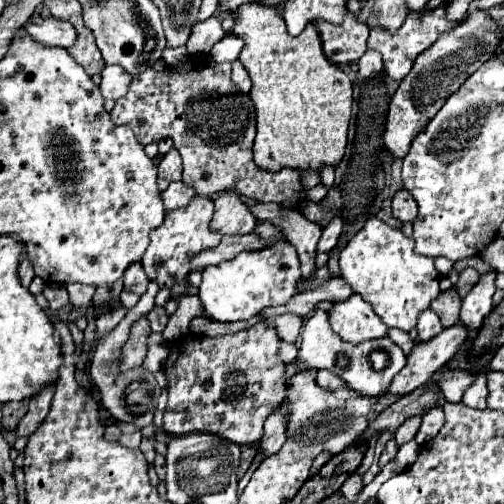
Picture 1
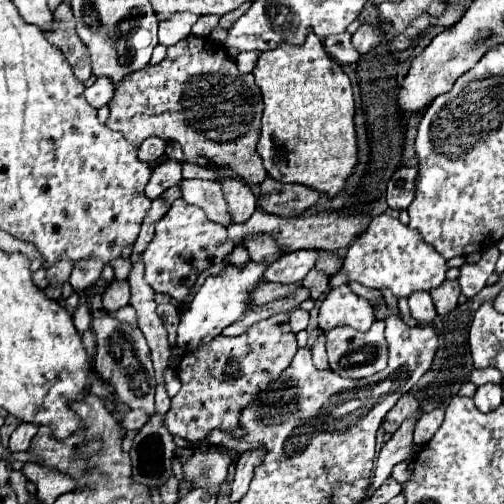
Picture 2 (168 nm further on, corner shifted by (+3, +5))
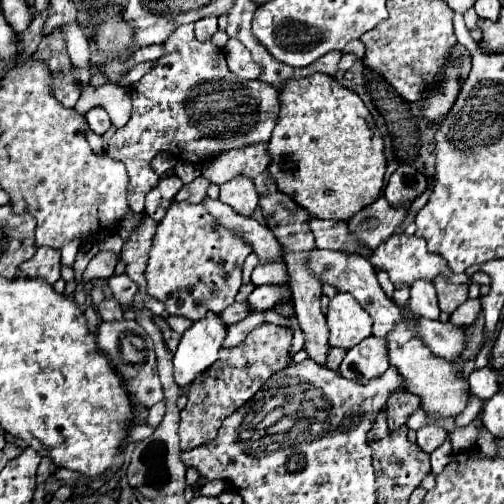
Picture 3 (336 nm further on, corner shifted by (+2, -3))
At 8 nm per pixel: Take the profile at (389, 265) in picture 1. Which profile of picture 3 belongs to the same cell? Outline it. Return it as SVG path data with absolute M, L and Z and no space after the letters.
M392 234L392 236L390 236L388 240L384 240L376 250L372 250L372 254L368 256L368 260L370 260L370 264L372 264L374 268L388 272L392 284L394 284L398 290L400 290L404 284L412 286L416 280L428 280L428 282L432 282L432 280L434 280L436 276L440 276L440 274L442 274L448 282L452 282L452 284L466 284L466 282L470 282L466 274L454 274L454 272L448 268L446 260L444 260L442 256L428 252L426 240L424 240L424 238L418 238L418 236Z

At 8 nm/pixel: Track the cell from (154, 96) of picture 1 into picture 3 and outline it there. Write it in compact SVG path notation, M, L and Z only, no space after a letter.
M184 24L176 28L170 38L164 42L166 50L156 60L156 68L146 74L142 80L138 80L132 86L132 116L126 122L124 128L118 128L116 134L108 142L108 152L124 162L130 178L130 190L128 190L128 204L134 212L144 212L144 198L146 194L155 188L160 180L153 170L150 170L150 160L160 152L170 152L178 160L188 160L192 164L206 164L214 160L214 156L234 150L234 148L246 148L256 144L268 144L276 112L278 112L278 96L272 86L250 80L244 84L244 88L238 88L238 76L228 70L224 52L216 48L212 42L198 42L194 36L192 24Z

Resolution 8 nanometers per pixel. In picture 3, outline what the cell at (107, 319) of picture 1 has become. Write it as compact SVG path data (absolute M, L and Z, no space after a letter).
M126 274L120 276L110 276L108 278L108 286L112 290L114 300L118 300L122 306L132 304L134 302L134 294L136 294L136 284L132 280L128 280Z

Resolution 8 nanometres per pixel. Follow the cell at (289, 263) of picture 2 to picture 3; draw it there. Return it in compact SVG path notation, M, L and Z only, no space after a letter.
M262 284L256 286L254 292L248 296L248 302L252 304L252 310L268 310L274 304L278 304L284 296L288 296L288 288L280 284Z

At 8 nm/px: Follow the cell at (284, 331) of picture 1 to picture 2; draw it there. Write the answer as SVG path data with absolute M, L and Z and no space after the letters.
M297 308L297 310L291 312L289 324L291 324L291 330L293 330L295 334L301 332L301 330L305 330L305 328L307 328L307 322L309 322L309 312L307 312L307 310Z

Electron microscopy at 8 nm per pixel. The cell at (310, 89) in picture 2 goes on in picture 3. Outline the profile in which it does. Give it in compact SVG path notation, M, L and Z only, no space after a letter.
M314 72L302 80L286 80L278 88L280 112L268 142L268 172L280 192L288 194L312 216L322 220L350 220L360 208L378 198L384 178L384 144L364 102L352 90L340 86L330 74Z

